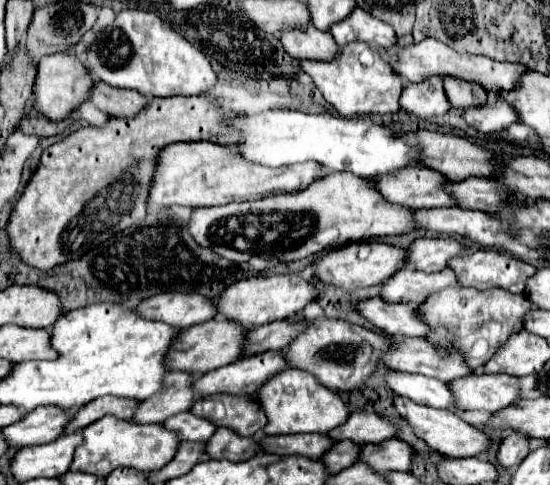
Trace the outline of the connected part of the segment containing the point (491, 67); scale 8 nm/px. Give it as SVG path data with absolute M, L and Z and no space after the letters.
M423 39L421 43L415 43L411 47L391 47L387 49L387 55L399 55L399 61L393 63L393 69L405 83L419 83L425 81L431 75L437 77L457 77L463 81L479 83L493 99L501 99L503 91L511 91L521 81L523 73L527 73L525 65L519 63L499 63L489 57L481 55L469 55L469 53L457 53L449 45L437 41L437 39Z

